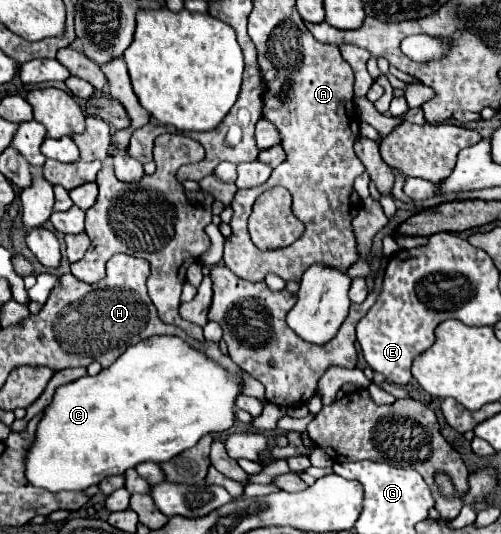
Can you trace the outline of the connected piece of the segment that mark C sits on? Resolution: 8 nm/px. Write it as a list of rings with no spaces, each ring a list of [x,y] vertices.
[[[151,336],[149,340],[141,340],[139,344],[135,344],[133,348],[127,348],[109,368],[103,368],[97,376],[83,376],[67,386],[61,386],[55,392],[53,402],[45,408],[43,412],[43,420],[39,422],[37,428],[37,436],[35,442],[31,446],[31,450],[27,452],[27,470],[25,476],[33,486],[45,488],[49,492],[63,492],[63,490],[87,490],[93,484],[99,484],[103,478],[113,476],[113,474],[123,474],[129,468],[135,468],[141,462],[167,462],[173,456],[181,454],[187,448],[193,448],[201,436],[205,434],[217,434],[217,432],[225,432],[233,426],[235,422],[235,400],[243,390],[243,378],[237,372],[229,372],[225,370],[221,364],[217,364],[215,360],[211,360],[205,352],[199,352],[195,348],[191,348],[183,338],[177,336]]]

